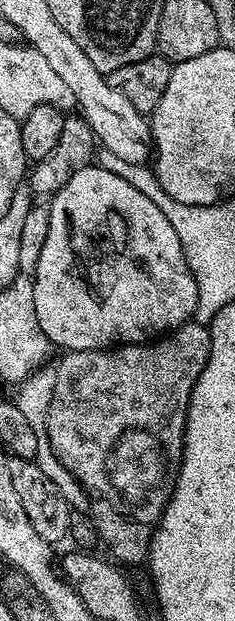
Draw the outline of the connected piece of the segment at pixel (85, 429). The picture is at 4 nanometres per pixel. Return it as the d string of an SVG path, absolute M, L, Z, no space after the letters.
M190 322L174 328L172 332L144 344L123 344L112 348L96 348L86 352L65 352L61 361L56 361L55 390L51 395L50 412L47 414L47 448L61 459L61 464L82 484L90 488L97 498L104 498L115 502L118 509L133 520L150 526L156 525L161 519L161 513L169 505L169 498L173 495L173 485L177 479L177 472L181 468L181 455L185 445L185 423L187 410L191 402L191 394L199 374L203 374L203 366L209 361L211 338L208 327L204 324Z

